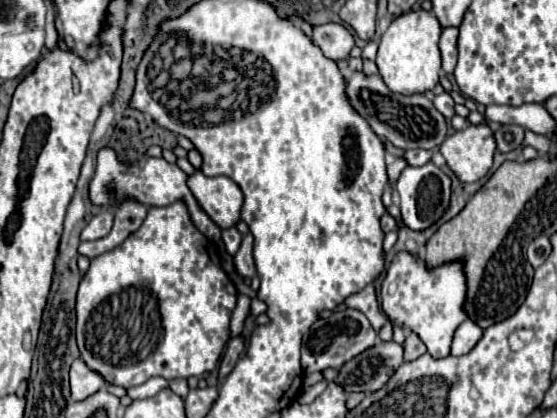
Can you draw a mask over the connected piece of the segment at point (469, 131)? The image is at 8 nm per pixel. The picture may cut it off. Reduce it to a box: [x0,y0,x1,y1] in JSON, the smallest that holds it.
[439,121,497,183]

